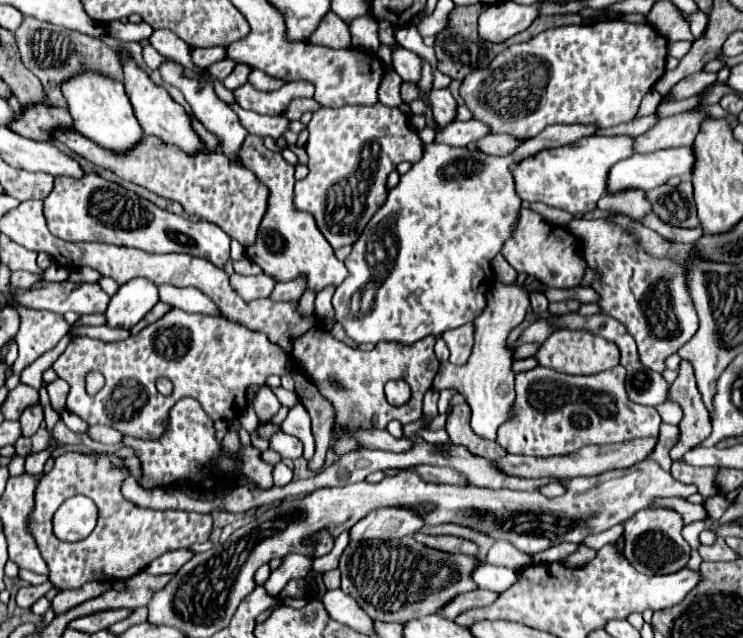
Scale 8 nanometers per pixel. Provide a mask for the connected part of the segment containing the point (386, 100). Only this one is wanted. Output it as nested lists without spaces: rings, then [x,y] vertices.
[[[386,72],[378,89],[378,100],[384,106],[402,106],[402,98],[400,98],[400,86],[402,86],[402,78],[396,72]]]

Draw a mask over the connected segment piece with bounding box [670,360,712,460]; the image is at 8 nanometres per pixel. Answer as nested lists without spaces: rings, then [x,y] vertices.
[[[682,360],[678,368],[678,378],[670,386],[670,402],[680,404],[684,416],[680,422],[678,444],[670,450],[670,458],[678,460],[684,452],[700,444],[712,432],[710,412],[702,400],[702,394],[696,384],[694,368],[690,362]]]

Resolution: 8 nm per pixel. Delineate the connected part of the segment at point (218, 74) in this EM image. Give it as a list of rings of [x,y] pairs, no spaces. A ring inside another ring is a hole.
[[[224,58],[224,60],[218,60],[218,62],[210,64],[206,70],[208,70],[214,78],[224,80],[224,78],[228,76],[228,72],[232,72],[232,68],[234,68],[234,62],[232,62],[230,58]]]

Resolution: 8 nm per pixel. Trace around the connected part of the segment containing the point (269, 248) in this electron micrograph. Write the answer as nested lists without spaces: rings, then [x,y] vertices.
[[[252,134],[246,136],[240,148],[240,160],[270,190],[268,212],[260,224],[258,240],[246,248],[252,262],[256,262],[264,274],[272,276],[276,282],[290,282],[302,276],[306,290],[320,292],[326,286],[338,286],[346,278],[344,262],[334,256],[334,250],[318,230],[314,216],[294,208],[294,166],[288,164],[280,152],[266,150],[262,138]]]

